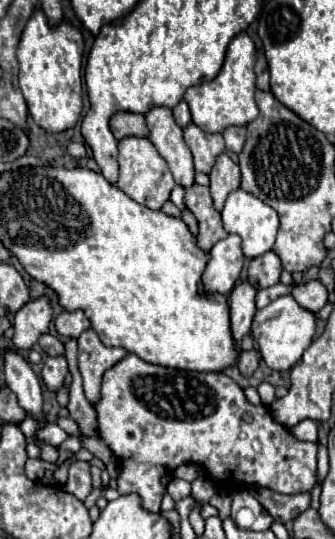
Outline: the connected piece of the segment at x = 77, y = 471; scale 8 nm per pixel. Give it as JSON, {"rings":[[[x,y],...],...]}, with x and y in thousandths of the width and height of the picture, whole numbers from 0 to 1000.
{"rings":[[[224,857],[206,868],[206,891],[194,898],[194,913],[218,917],[236,928],[254,928],[278,913],[272,865],[266,857]]]}

